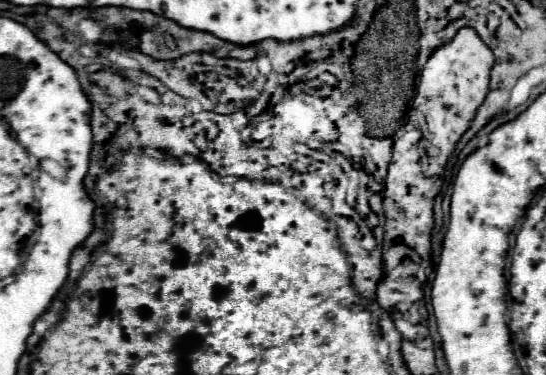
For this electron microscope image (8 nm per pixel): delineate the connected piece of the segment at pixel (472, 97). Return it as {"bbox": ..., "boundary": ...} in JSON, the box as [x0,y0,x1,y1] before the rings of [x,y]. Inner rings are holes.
{"bbox":[413,28,495,136],"boundary":[[[461,28],[449,44],[437,48],[427,60],[413,108],[419,108],[427,120],[443,120],[443,124],[451,124],[451,132],[463,136],[477,114],[477,108],[487,98],[493,64],[495,58],[483,40],[471,28]]]}

